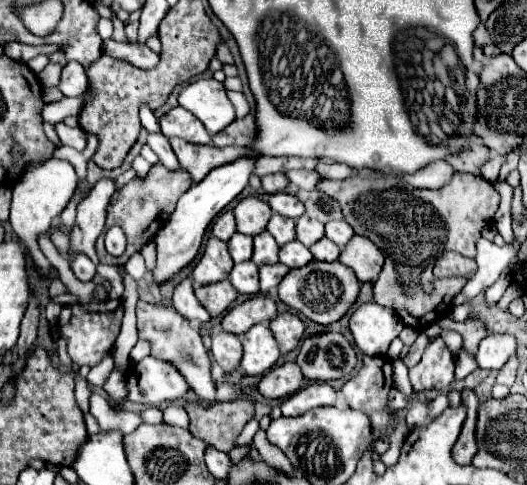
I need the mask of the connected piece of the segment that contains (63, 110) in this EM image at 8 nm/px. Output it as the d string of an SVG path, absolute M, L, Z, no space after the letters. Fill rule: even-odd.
M86 91L84 95L80 97L74 97L74 99L62 99L62 101L56 101L56 103L48 103L42 107L42 117L44 121L62 121L66 119L68 115L79 115L84 103L86 103L86 97L90 93Z

